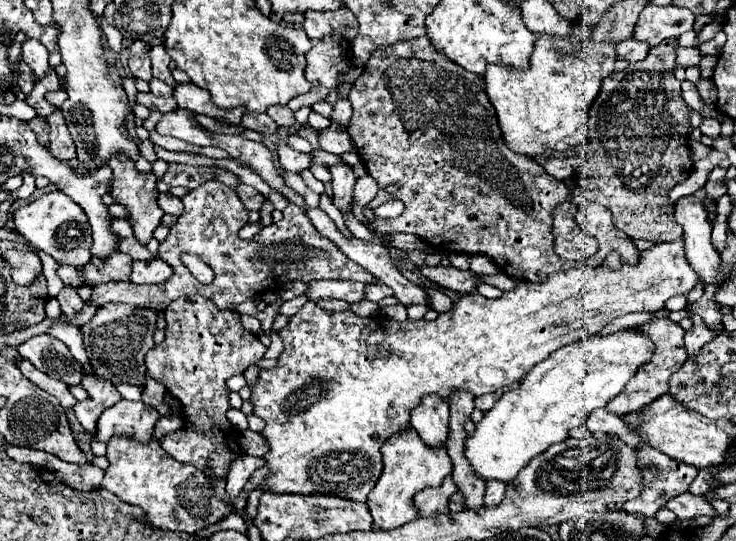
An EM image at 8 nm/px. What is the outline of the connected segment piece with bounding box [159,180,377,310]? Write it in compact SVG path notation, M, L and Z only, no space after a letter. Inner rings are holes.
M209 180L195 190L189 190L181 198L183 214L177 216L177 222L171 226L169 236L163 244L159 244L159 258L169 262L175 270L173 278L169 280L171 292L167 292L165 302L173 302L173 298L203 294L205 298L213 300L221 310L233 310L239 302L257 298L265 290L281 290L289 282L295 280L355 280L365 284L377 284L377 280L363 268L359 268L353 260L349 260L341 248L321 236L317 228L307 220L307 236L301 234L301 226L293 218L307 218L307 214L297 206L291 204L291 222L283 218L281 222L269 224L269 228L261 228L259 234L251 240L241 240L237 230L247 222L247 210L243 208L239 196L219 180ZM193 252L205 264L215 270L215 280L205 286L193 278L183 276L183 262L181 254Z

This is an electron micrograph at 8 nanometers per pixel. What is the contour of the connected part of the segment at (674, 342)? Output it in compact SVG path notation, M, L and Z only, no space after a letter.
M653 318L651 322L645 322L639 326L653 342L655 342L655 356L649 364L645 364L643 368L639 368L639 372L633 376L633 380L623 388L623 392L619 396L615 396L609 404L607 404L607 410L615 412L615 414L621 414L621 412L635 412L635 410L641 410L645 404L653 402L657 396L663 396L667 394L667 388L669 388L669 378L673 372L677 372L681 368L681 364L687 360L687 354L685 354L685 346L683 346L683 334L685 330L671 322L669 318Z

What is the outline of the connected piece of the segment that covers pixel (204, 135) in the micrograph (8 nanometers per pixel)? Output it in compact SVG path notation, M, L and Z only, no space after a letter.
M177 108L175 112L163 114L163 118L159 120L159 124L155 126L155 130L163 136L175 136L179 140L185 140L189 144L197 144L197 146L209 146L215 144L215 140L211 138L211 132L205 130L193 116L193 112Z

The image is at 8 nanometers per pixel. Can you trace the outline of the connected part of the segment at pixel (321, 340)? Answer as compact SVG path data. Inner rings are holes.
M683 240L661 242L641 252L641 262L629 266L623 262L619 272L605 266L577 266L567 272L557 272L547 282L533 284L521 282L515 290L503 292L501 298L489 300L481 294L465 294L449 310L439 314L437 320L427 322L405 320L397 322L391 318L363 318L351 310L327 312L315 302L307 302L289 324L279 330L285 350L279 362L271 370L263 370L259 382L253 386L251 402L255 414L265 420L263 436L269 442L269 452L263 456L267 464L257 470L247 492L253 488L265 488L273 492L295 492L295 494L339 494L349 500L365 502L369 490L375 486L383 462L381 446L401 430L411 428L411 410L419 406L419 400L427 394L435 394L449 402L455 390L471 392L481 396L495 392L503 386L511 386L515 380L531 370L537 362L545 360L555 348L571 344L601 332L611 320L631 312L655 312L661 310L665 300L675 294L689 294L699 276L689 266Z

